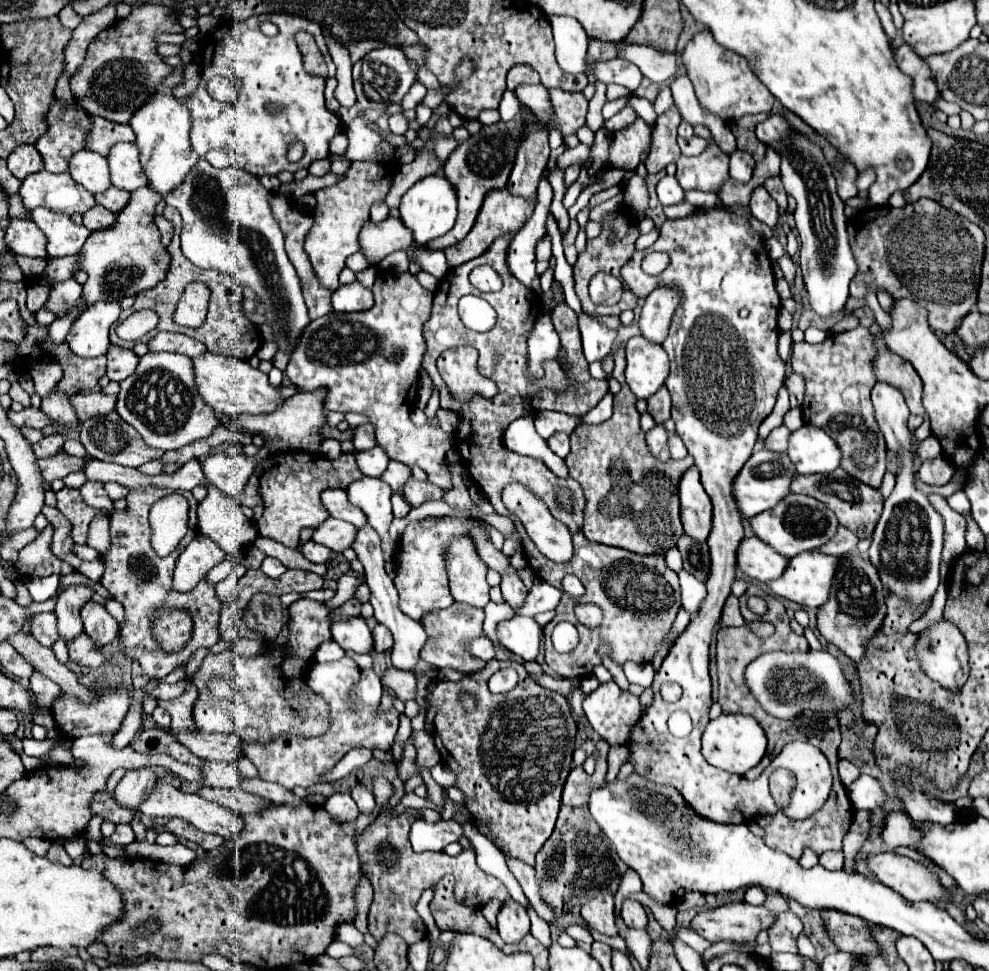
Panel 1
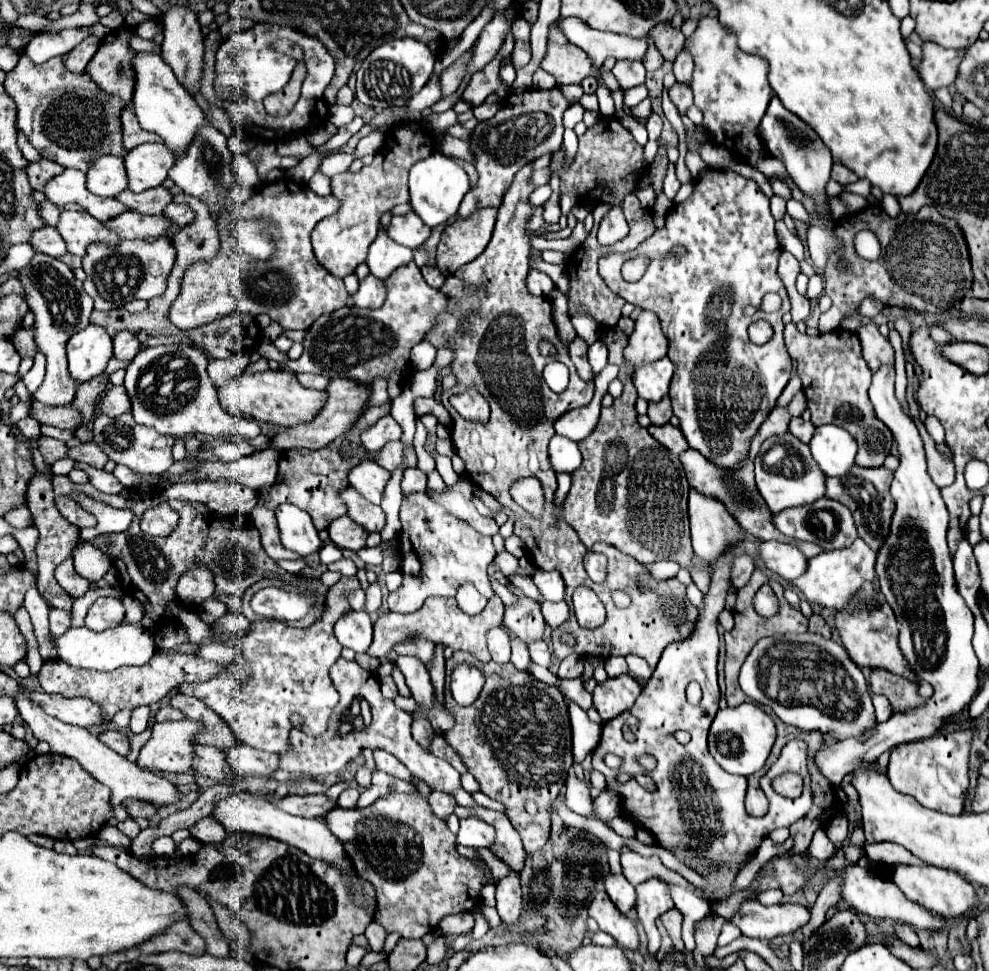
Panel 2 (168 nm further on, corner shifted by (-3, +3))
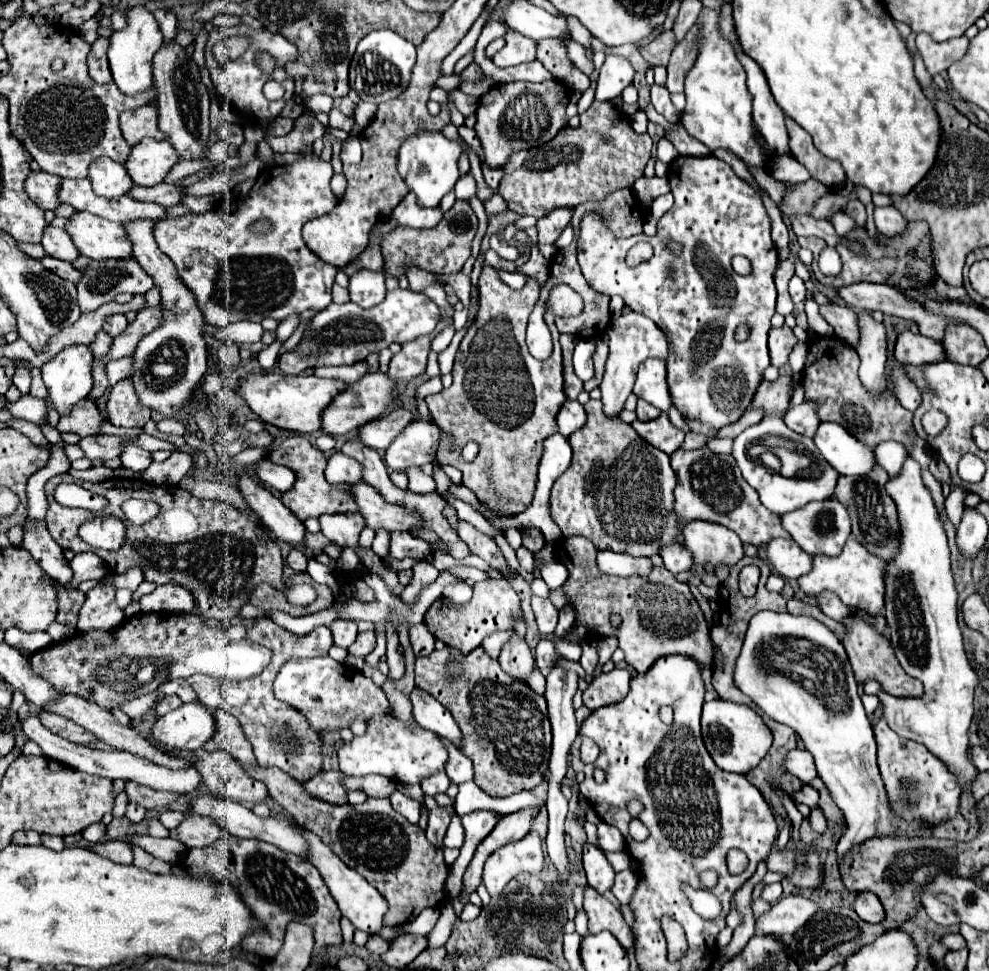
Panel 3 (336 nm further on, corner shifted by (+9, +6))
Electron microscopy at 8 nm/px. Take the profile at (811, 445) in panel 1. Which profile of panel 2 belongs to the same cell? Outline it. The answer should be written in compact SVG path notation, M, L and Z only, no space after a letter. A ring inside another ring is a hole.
M835 425L817 427L809 447L813 459L825 471L825 475L841 477L847 475L847 471L851 471L851 467L855 465L857 443L847 431L843 431L843 427Z

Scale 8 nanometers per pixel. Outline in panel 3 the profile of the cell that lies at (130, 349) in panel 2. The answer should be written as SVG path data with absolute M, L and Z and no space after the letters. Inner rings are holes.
M123 314L109 316L109 318L107 318L107 324L103 324L103 330L105 330L111 338L117 338L125 328L127 328L127 320L125 320Z

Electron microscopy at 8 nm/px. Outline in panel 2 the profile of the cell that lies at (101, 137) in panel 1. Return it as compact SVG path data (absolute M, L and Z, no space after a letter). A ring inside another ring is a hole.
M125 109L121 115L121 121L123 121L123 143L127 149L133 149L133 147L143 145L147 141L153 141L153 143L159 141L159 135L155 135L155 133L147 135L147 131L143 131L139 127L133 109Z

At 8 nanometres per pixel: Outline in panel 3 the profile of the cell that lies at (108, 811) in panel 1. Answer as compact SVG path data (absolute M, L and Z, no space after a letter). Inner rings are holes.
M127 782L125 784L125 794L129 798L129 802L143 806L145 810L153 810L157 806L169 806L177 800L177 796L171 796L169 792L157 792L153 788L147 786L139 786L135 782Z

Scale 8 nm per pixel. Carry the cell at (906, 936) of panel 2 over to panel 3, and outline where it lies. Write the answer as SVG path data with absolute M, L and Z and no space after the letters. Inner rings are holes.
M859 892L853 910L859 914L861 920L869 922L869 924L879 924L885 920L885 910L879 902L879 898L871 892Z

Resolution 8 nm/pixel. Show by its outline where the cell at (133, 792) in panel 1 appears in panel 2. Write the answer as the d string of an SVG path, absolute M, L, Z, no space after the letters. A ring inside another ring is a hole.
M181 719L181 721L167 721L167 723L155 723L153 725L153 735L151 739L145 743L145 747L139 753L137 765L141 769L149 769L149 771L189 771L195 751L193 747L197 745L197 735L203 731L203 723L195 721L195 719Z

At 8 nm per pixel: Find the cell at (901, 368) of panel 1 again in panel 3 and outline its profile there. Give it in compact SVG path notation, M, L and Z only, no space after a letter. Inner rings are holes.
M839 304L821 306L819 312L835 328L835 336L847 340L847 344L851 344L853 348L859 344L861 332L859 332L857 314L849 306L839 306Z

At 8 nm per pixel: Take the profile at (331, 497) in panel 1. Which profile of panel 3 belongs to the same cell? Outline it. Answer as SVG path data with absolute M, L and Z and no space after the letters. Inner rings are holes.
M365 482L351 486L351 494L359 506L359 514L365 518L367 528L373 530L385 528L393 532L393 530L407 530L411 528L411 524L419 522L419 516L399 508L397 504L387 504L379 496L379 492L375 492L375 488L371 488Z

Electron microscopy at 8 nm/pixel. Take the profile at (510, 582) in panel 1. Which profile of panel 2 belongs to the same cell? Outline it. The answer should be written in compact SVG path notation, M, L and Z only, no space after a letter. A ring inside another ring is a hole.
M519 597L519 603L505 609L505 627L525 645L535 639L543 639L545 619L541 615L541 605L533 599Z

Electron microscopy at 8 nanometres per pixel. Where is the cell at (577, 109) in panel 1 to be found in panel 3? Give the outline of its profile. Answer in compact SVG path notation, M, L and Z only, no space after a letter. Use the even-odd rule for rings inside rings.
M509 82L493 86L487 94L481 96L475 124L475 132L485 154L485 164L489 168L501 168L507 164L511 154L527 148L537 148L553 140L557 132L567 126L567 104L569 92L561 82Z

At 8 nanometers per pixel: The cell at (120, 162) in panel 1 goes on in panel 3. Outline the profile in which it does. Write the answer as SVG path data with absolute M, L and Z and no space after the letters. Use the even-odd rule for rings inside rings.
M143 138L139 144L131 148L131 154L125 162L127 174L139 186L155 186L163 182L165 174L179 160L175 148L167 144L167 140L151 140Z

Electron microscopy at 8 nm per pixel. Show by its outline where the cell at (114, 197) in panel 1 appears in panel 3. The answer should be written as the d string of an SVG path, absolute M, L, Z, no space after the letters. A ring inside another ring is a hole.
M157 184L151 188L143 188L143 186L133 186L129 192L131 198L141 200L141 202L155 202L155 204L163 204L165 208L175 206L181 202L183 196L183 188L175 186L175 184Z

